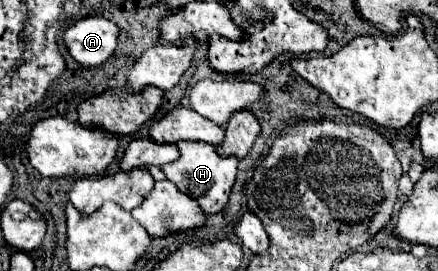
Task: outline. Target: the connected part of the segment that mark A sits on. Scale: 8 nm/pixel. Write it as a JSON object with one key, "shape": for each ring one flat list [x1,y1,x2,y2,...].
{"shape":[[85,17,63,33,69,53,81,65,103,65,115,55,119,43,119,27,105,17]]}

